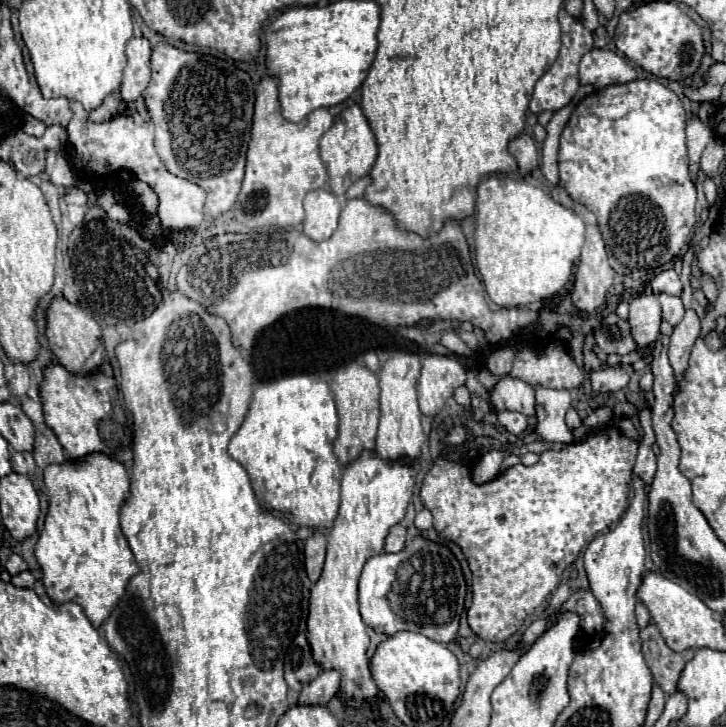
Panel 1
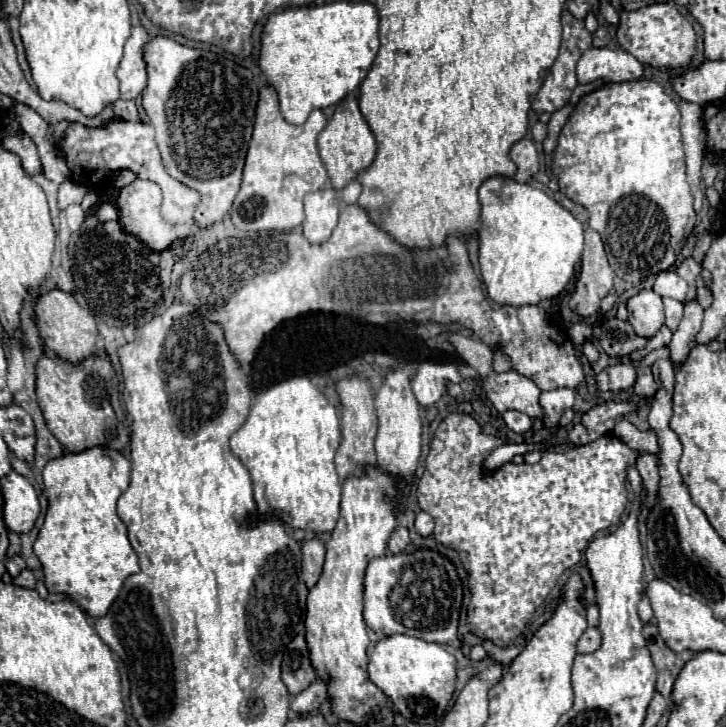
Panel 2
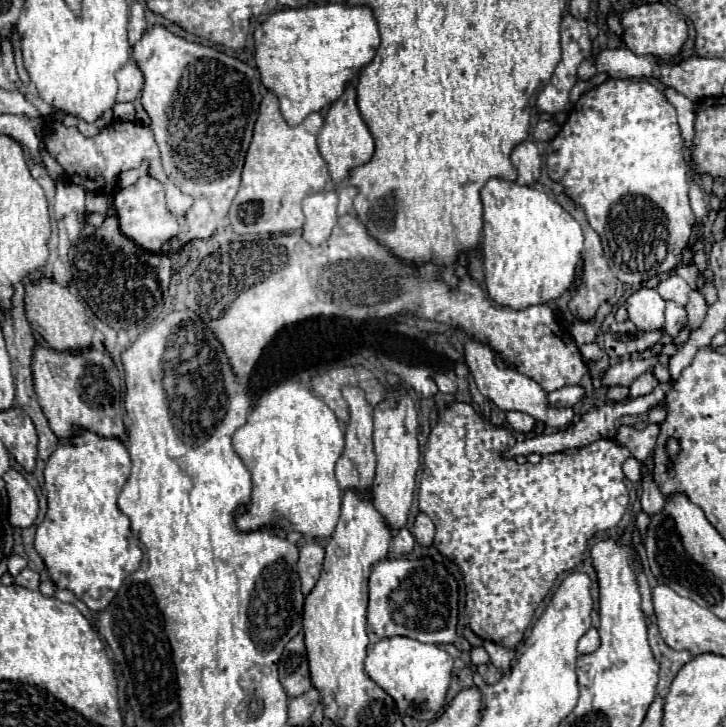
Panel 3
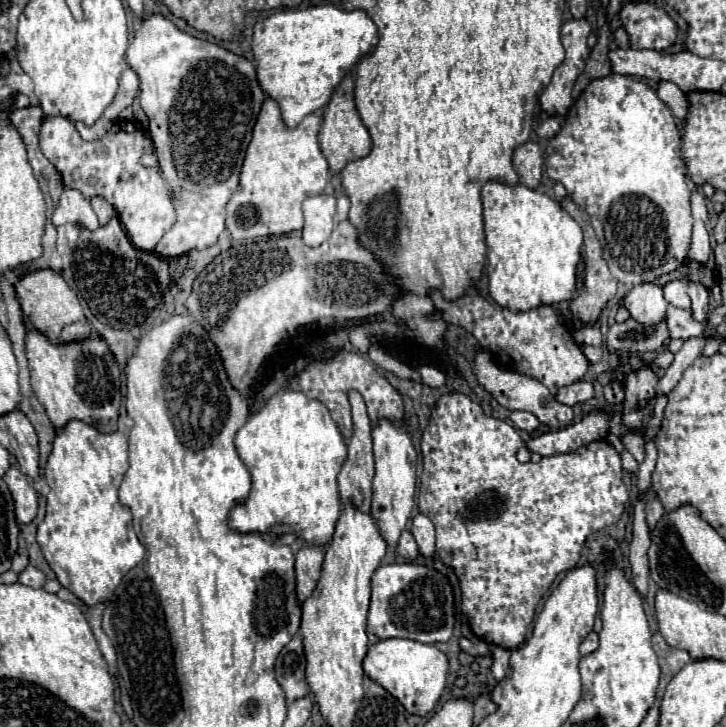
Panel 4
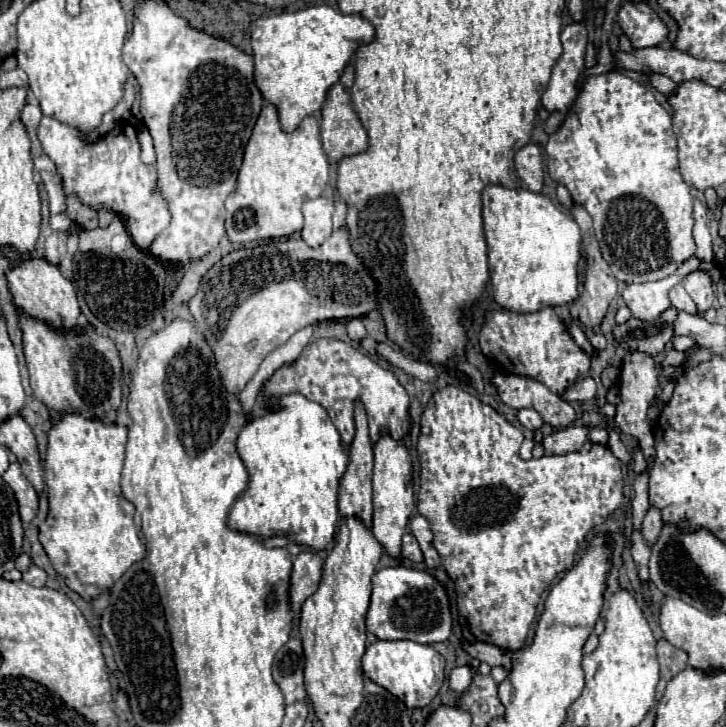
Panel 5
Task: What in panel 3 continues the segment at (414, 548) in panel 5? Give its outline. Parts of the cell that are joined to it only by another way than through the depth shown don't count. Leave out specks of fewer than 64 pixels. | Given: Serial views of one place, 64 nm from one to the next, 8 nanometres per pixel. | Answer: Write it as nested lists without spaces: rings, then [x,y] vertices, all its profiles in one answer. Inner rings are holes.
[[[400,528],[398,534],[392,538],[392,552],[394,554],[408,554],[412,552],[414,536],[408,532],[408,528]]]

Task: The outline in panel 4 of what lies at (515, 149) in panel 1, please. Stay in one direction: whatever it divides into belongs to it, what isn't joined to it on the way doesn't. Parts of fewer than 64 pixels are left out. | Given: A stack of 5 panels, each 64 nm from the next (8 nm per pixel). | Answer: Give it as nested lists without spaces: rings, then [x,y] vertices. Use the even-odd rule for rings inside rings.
[[[526,142],[514,150],[512,156],[518,182],[530,188],[536,188],[542,178],[542,152],[536,142]]]

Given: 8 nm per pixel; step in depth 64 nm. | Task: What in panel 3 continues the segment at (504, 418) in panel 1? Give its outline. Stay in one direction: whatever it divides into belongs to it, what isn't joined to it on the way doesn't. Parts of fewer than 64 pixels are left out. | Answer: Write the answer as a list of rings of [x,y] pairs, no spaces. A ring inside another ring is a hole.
[[[508,412],[506,414],[506,422],[516,430],[516,432],[530,432],[532,426],[534,426],[534,418],[530,414],[524,414],[524,412]]]

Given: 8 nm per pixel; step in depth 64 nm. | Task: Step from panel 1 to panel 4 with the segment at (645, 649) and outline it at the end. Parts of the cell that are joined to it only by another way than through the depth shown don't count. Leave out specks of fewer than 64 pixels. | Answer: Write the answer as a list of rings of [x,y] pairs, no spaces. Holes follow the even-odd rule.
[[[654,632],[654,634],[652,634],[652,648],[654,648],[654,652],[658,654],[658,662],[660,662],[660,670],[662,670],[660,686],[658,686],[658,692],[656,692],[656,700],[660,702],[662,696],[664,696],[664,690],[666,690],[666,684],[668,684],[668,682],[672,680],[672,676],[674,676],[684,664],[688,664],[692,658],[690,658],[690,654],[688,654],[686,650],[676,650],[676,648],[668,646],[660,632]]]

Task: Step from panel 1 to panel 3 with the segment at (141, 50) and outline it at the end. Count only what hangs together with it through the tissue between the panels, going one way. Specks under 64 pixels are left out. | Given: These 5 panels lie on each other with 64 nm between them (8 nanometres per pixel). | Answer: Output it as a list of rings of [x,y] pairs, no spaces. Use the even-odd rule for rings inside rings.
[[[134,2],[132,4],[132,10],[130,10],[130,26],[128,26],[128,44],[130,44],[130,48],[134,48],[136,46],[136,42],[146,34],[146,20],[144,20],[144,8],[138,4],[138,2]],[[128,58],[128,62],[116,72],[116,80],[120,84],[118,102],[132,102],[144,86],[144,74],[132,58]]]

